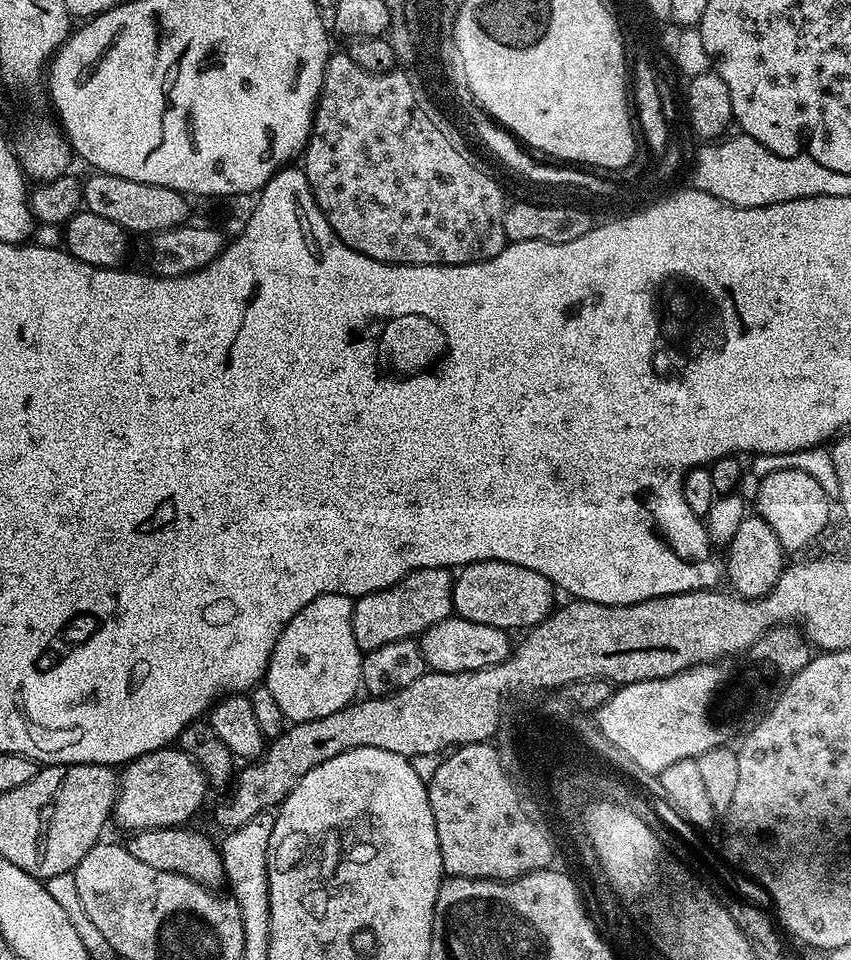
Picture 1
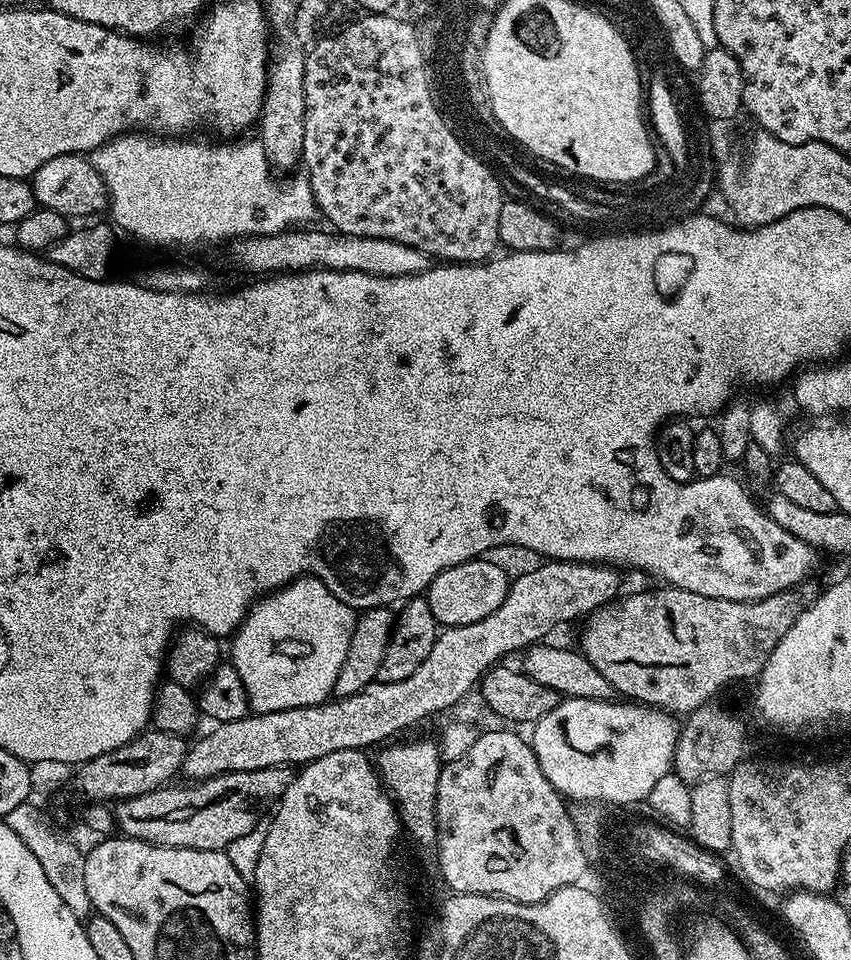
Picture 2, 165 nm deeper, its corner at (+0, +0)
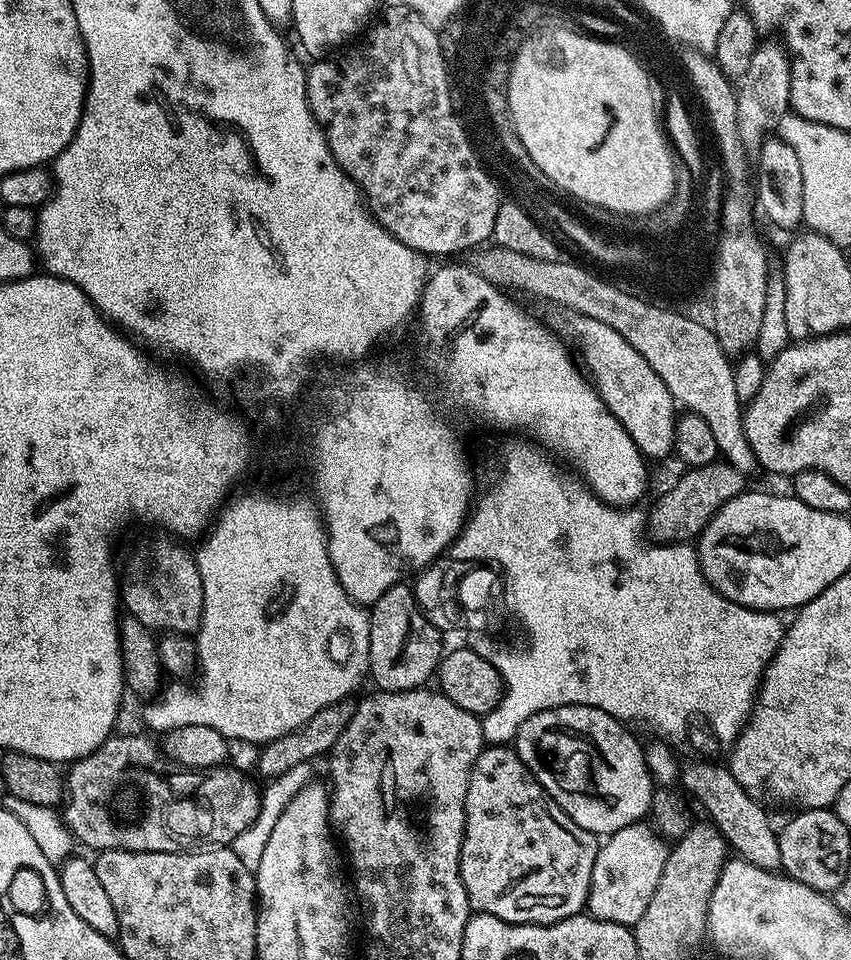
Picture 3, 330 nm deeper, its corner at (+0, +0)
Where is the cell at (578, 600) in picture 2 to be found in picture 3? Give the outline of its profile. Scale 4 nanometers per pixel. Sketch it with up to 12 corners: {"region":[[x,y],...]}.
{"region":[[726,462],[688,468],[656,500],[657,544],[692,542],[716,511],[745,495]]}

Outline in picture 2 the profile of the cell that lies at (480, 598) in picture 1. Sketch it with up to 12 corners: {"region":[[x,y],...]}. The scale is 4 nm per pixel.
{"region":[[492,558],[450,566],[430,582],[444,628],[482,622],[508,593]]}

